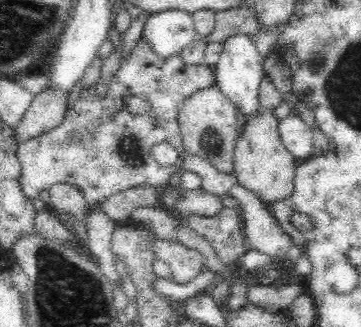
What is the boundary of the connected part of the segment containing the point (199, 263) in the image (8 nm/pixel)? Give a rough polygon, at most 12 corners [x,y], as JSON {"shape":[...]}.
{"shape":[[156,239],[156,257],[178,284],[206,269],[204,255],[180,243]]}

